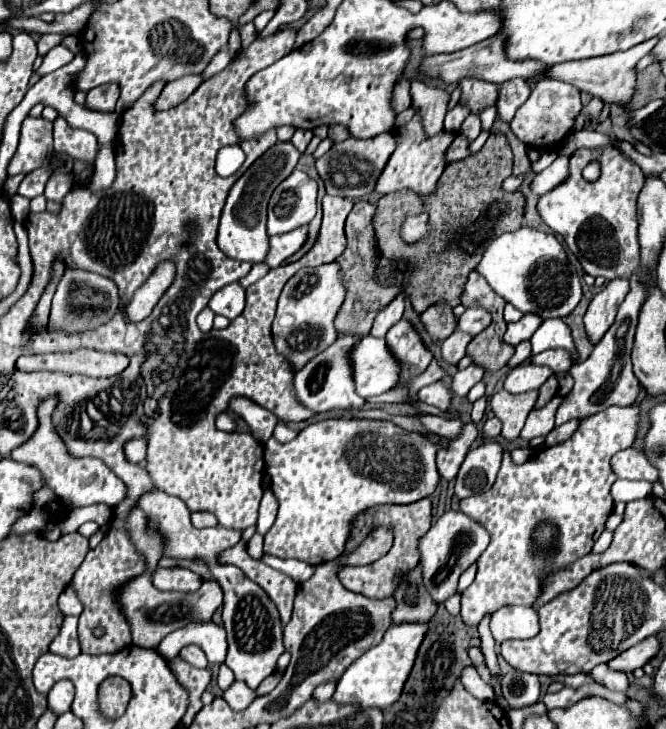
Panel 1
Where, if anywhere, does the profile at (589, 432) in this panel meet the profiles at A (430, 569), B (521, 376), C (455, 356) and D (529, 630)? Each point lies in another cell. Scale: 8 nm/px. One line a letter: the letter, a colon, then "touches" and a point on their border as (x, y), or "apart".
A: touches (484, 528)
B: apart
C: apart
D: touches (513, 605)

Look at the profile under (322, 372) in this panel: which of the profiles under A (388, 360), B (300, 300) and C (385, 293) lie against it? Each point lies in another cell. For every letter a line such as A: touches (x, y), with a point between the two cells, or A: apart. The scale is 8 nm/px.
A: touches (351, 369)
B: touches (318, 353)
C: touches (350, 333)

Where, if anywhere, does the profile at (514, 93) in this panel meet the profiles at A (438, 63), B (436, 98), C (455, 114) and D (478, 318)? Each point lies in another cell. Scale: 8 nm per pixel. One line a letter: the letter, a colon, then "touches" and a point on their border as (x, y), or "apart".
A: touches (513, 78)
B: apart
C: apart
D: apart

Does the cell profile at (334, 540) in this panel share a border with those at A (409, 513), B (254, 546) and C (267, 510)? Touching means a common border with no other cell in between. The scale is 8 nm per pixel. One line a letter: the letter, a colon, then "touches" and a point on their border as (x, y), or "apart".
A: touches (373, 509)
B: touches (263, 544)
C: touches (277, 510)

